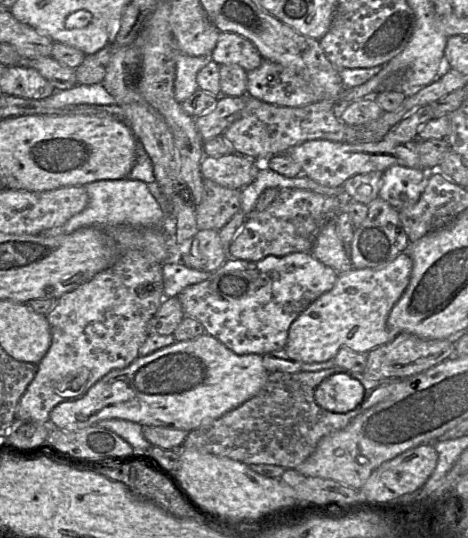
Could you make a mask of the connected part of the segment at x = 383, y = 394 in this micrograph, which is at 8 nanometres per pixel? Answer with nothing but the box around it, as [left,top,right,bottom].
[181,366,402,469]

